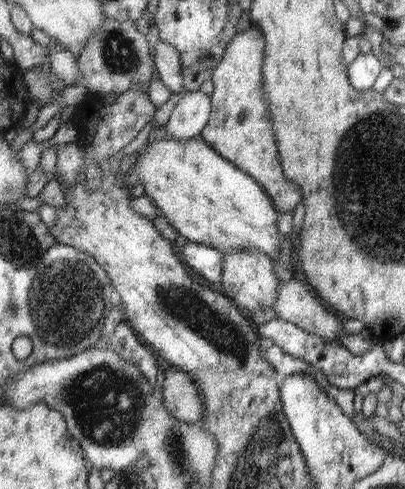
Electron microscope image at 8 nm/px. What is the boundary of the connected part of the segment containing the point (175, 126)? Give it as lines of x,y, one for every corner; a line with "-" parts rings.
200,89
187,91
175,105
164,128
167,135
188,142
199,137
211,113
211,97

